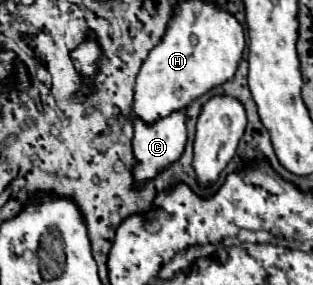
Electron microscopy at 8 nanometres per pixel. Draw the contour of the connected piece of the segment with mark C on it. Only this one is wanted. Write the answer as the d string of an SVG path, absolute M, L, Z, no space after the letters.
M176 111L170 117L164 117L152 125L142 123L140 119L134 119L134 189L140 189L144 183L156 179L164 169L172 167L184 151L186 145L186 117L184 111Z

